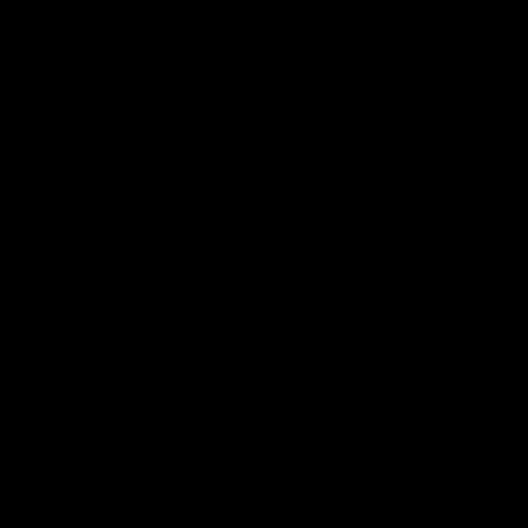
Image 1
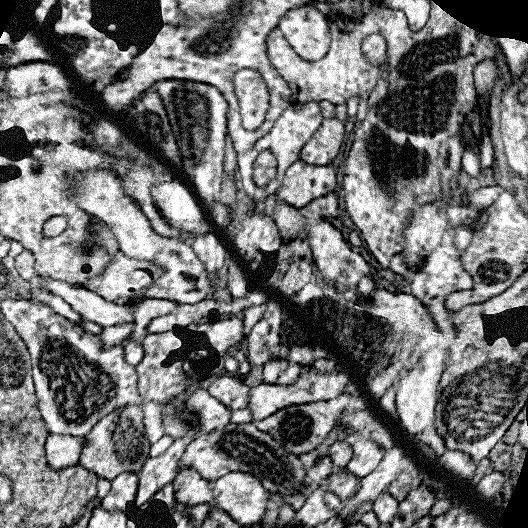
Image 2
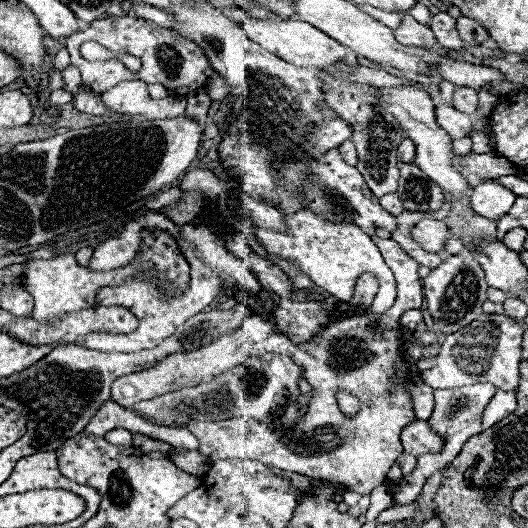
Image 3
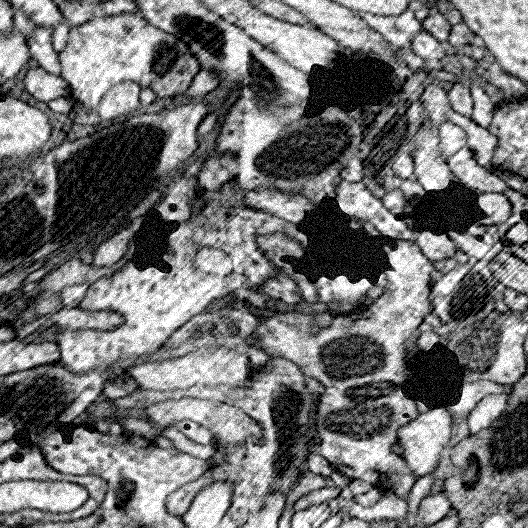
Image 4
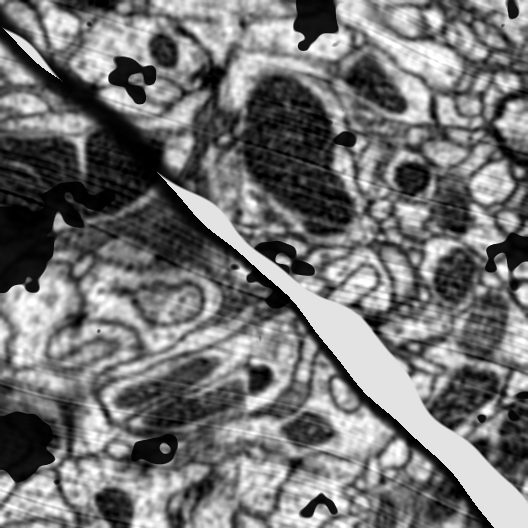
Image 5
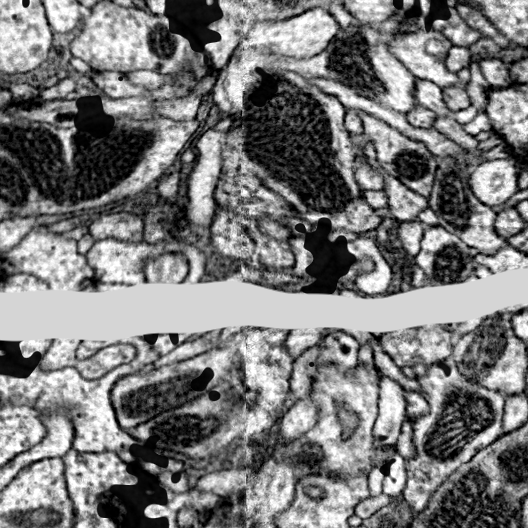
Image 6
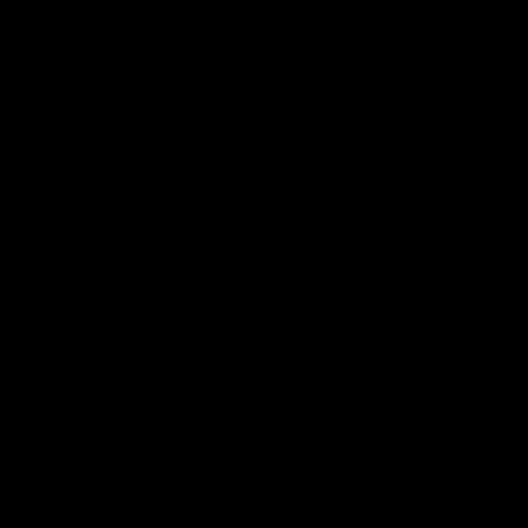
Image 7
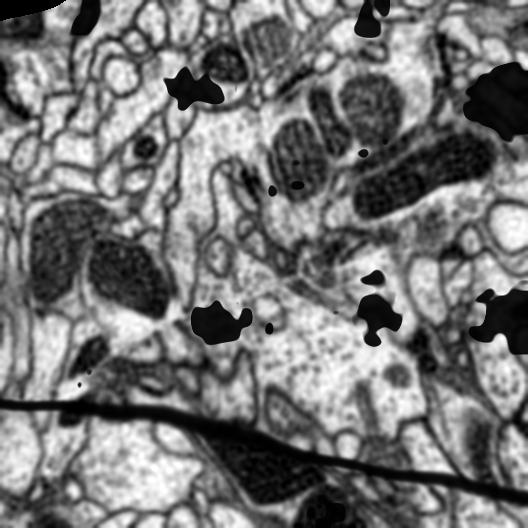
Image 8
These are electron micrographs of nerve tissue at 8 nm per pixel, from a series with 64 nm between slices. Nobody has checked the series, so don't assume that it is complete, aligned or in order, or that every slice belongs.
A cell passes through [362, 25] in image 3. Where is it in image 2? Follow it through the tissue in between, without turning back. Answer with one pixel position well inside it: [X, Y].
[395, 472]

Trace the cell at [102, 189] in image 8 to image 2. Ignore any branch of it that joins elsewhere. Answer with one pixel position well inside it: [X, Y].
[340, 455]

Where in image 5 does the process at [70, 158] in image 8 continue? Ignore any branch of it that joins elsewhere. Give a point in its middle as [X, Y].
[444, 108]

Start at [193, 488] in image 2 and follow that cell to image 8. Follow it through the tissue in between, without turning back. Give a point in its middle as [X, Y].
[133, 40]

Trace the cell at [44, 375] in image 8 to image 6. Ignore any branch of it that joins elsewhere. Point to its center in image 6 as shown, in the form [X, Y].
[303, 36]

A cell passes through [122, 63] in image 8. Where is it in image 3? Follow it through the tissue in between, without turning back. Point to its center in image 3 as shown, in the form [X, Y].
[490, 199]

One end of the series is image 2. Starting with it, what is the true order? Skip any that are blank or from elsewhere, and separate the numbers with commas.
2, 6, 5, 3, 4, 8

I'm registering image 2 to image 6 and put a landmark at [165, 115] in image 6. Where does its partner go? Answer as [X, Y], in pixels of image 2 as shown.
[413, 244]

